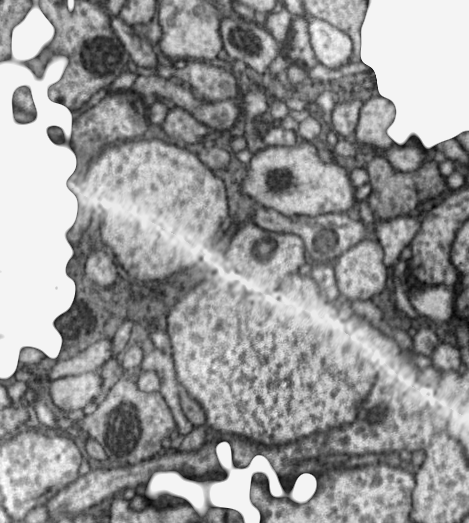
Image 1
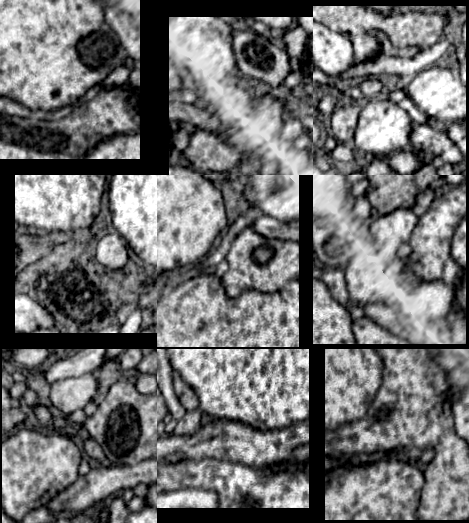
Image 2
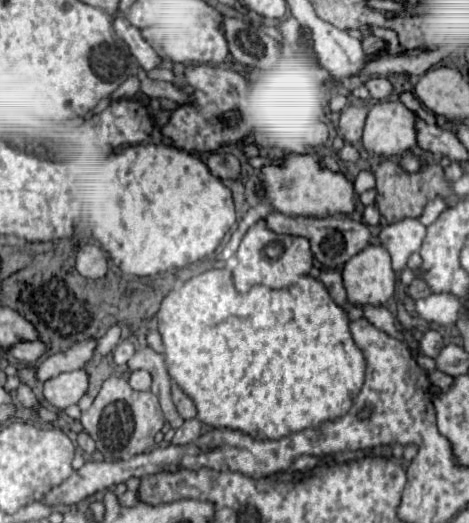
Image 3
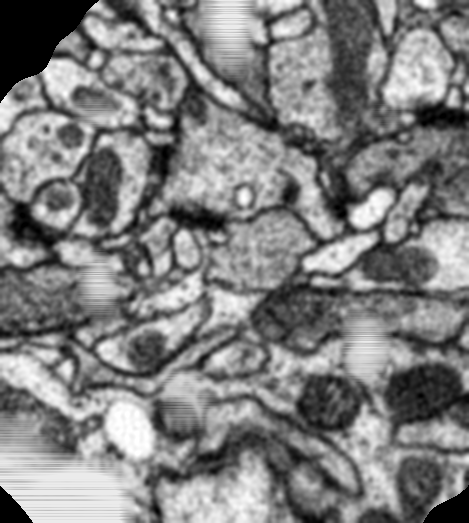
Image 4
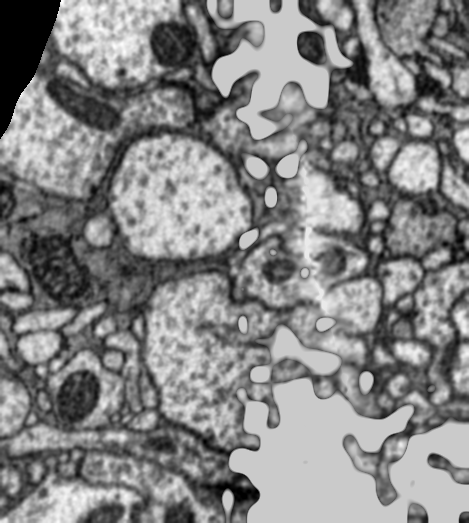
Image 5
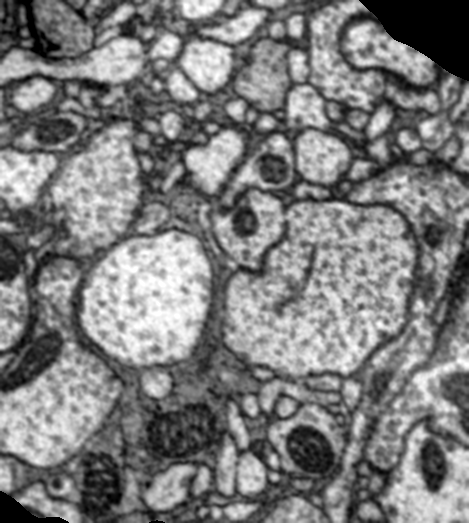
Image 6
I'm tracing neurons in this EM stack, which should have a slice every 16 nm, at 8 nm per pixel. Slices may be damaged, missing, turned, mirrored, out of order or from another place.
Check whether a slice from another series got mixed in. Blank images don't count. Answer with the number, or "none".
4

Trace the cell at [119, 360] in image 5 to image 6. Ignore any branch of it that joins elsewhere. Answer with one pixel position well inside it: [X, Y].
[286, 407]

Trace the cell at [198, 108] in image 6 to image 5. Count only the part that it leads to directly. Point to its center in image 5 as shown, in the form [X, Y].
[371, 180]

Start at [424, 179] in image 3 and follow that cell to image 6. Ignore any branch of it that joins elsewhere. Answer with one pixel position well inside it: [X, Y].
[264, 81]

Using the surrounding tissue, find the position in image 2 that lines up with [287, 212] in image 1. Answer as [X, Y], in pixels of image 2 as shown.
[285, 220]

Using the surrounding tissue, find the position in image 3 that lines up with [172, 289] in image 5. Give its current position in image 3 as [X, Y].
[177, 297]

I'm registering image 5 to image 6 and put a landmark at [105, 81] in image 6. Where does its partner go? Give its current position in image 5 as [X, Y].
[369, 77]

